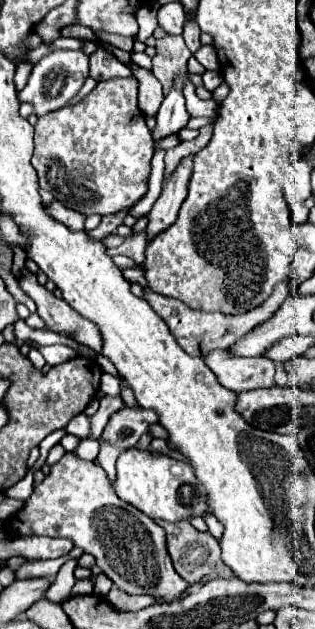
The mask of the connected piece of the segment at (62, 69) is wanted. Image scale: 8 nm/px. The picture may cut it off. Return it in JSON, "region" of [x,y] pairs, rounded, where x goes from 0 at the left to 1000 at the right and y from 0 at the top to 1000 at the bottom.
{"region":[[[206,78],[156,81],[105,103],[86,135],[54,148],[60,161],[98,164],[111,170],[111,183],[124,186],[149,183],[156,176],[175,176],[194,167],[206,167],[232,151],[244,151],[244,145],[263,138],[276,126],[276,113],[283,113],[283,100],[263,81],[206,81]]]}

